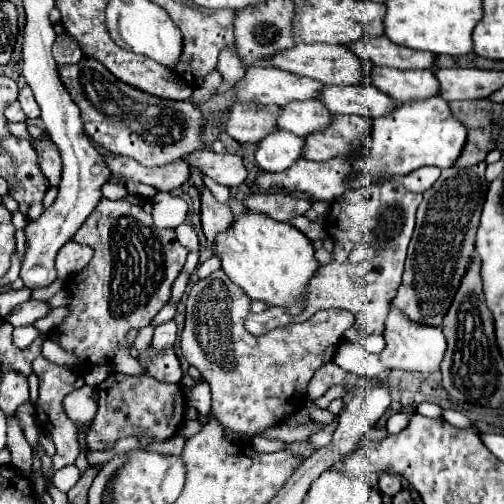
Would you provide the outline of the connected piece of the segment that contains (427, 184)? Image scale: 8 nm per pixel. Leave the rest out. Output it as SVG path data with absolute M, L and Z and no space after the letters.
M425 166L425 168L419 168L419 170L415 170L415 172L411 172L409 176L403 176L403 178L397 178L399 182L403 182L403 186L407 188L407 190L411 190L411 192L427 192L433 184L435 184L435 180L439 178L439 174L441 174L441 170L439 168L435 168L435 166Z

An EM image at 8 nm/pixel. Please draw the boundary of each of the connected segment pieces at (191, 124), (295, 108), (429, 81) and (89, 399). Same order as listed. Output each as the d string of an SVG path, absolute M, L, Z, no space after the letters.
M83 58L77 64L61 66L59 76L81 110L87 136L111 154L131 156L143 166L163 166L189 156L201 146L201 130L205 122L201 112L189 100L171 102L145 94L129 84L121 84L121 80L117 80L101 62L93 58Z
M301 100L291 102L281 108L277 126L289 130L297 136L307 136L325 128L331 122L331 112L319 100Z
M371 66L365 76L365 82L373 84L377 90L387 94L395 102L423 100L439 92L437 78L431 70L399 70Z
M83 386L75 392L71 392L65 400L63 400L63 408L67 412L67 416L77 424L83 426L85 422L93 420L95 412L98 408L98 397L95 390L91 386Z

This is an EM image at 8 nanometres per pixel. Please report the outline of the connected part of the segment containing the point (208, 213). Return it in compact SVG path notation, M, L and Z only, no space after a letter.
M207 186L201 188L201 226L209 242L213 242L215 234L229 228L233 222L233 212L229 204L221 204L215 200Z

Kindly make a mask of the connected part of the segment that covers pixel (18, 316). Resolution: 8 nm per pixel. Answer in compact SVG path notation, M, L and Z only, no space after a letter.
M27 300L11 310L11 314L5 318L13 326L29 326L35 324L39 318L45 318L53 308L45 300Z

